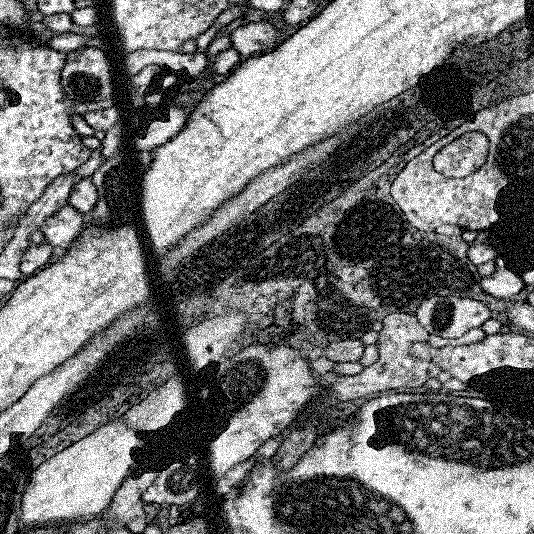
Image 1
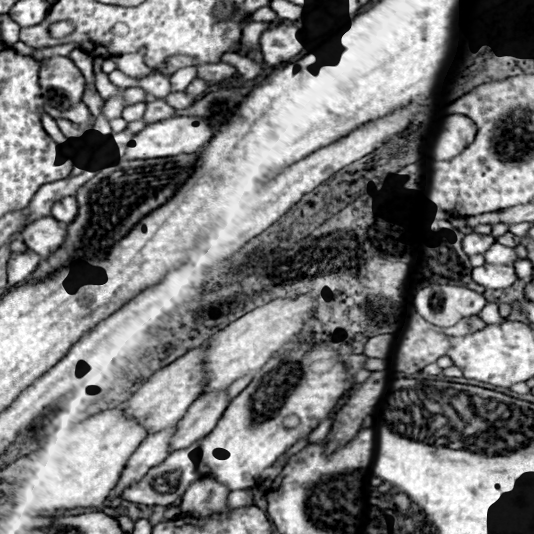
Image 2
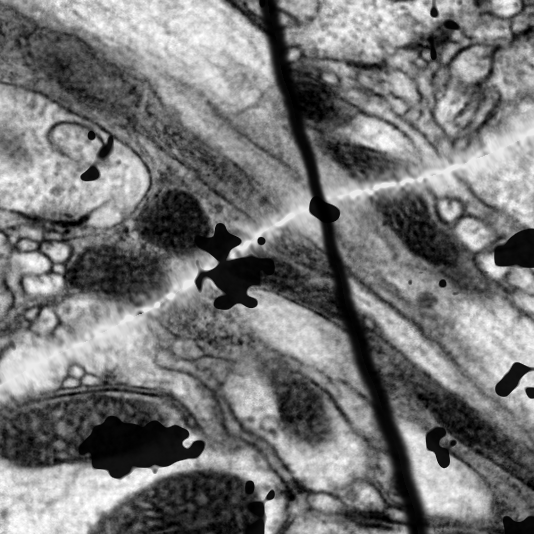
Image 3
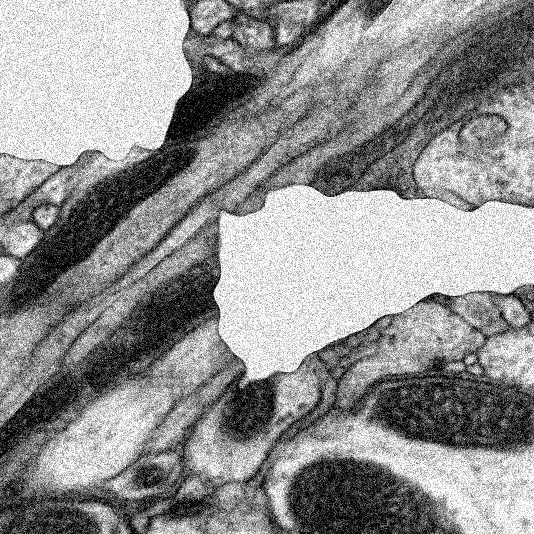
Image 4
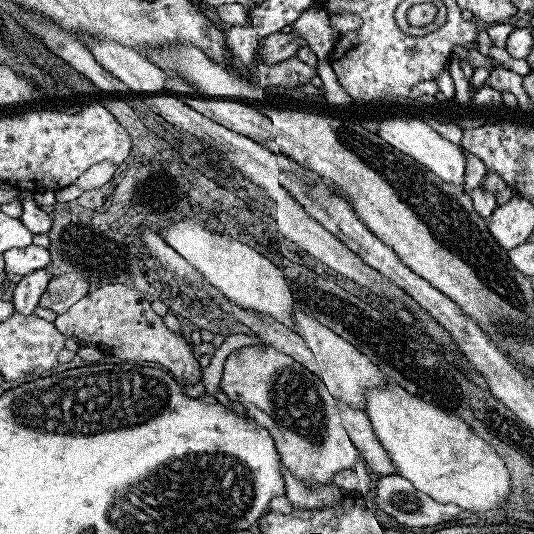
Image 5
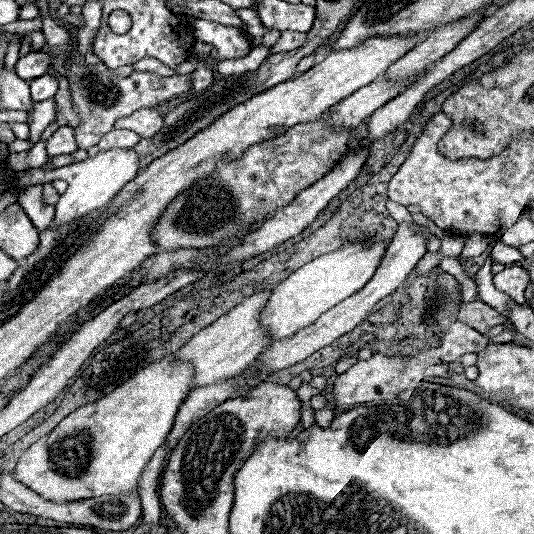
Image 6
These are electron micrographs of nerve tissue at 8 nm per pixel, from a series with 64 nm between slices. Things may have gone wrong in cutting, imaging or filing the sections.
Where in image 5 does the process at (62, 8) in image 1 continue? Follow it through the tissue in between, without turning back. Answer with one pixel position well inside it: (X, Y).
(519, 44)

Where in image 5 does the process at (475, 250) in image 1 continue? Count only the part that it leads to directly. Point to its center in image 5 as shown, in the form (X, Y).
(36, 221)

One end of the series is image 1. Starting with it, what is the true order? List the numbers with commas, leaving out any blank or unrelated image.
1, 2, 3, 4, 5, 6

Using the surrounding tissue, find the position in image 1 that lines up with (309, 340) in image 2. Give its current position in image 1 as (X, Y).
(263, 347)

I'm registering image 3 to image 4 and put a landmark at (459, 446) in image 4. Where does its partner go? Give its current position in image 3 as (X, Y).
(85, 460)

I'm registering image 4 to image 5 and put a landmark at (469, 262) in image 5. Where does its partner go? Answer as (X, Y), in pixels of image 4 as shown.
(58, 270)

